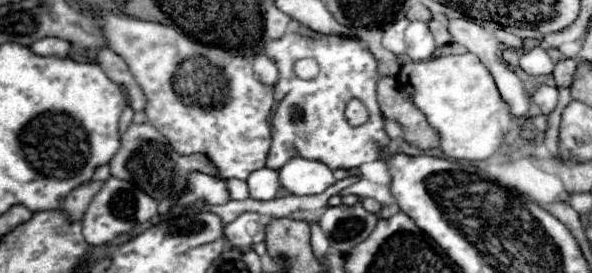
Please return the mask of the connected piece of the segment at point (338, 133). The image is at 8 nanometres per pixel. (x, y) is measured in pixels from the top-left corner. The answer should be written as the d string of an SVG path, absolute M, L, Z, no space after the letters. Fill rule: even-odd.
M291 22L281 40L267 42L265 52L277 64L277 70L279 70L279 82L273 86L275 88L275 110L273 110L273 118L271 118L273 144L271 144L269 156L267 156L267 164L265 164L267 168L281 170L295 156L301 156L307 160L321 160L331 170L359 168L361 164L373 162L379 158L381 148L389 146L389 136L385 132L383 116L381 116L381 110L377 104L377 94L375 94L377 82L379 82L375 58L363 40L345 38L345 36L327 36L327 34L319 34L299 22ZM301 58L317 60L319 76L315 80L301 80L293 74L293 64ZM353 98L359 98L369 110L369 120L363 126L355 126L355 128L349 126L345 120L345 106Z

